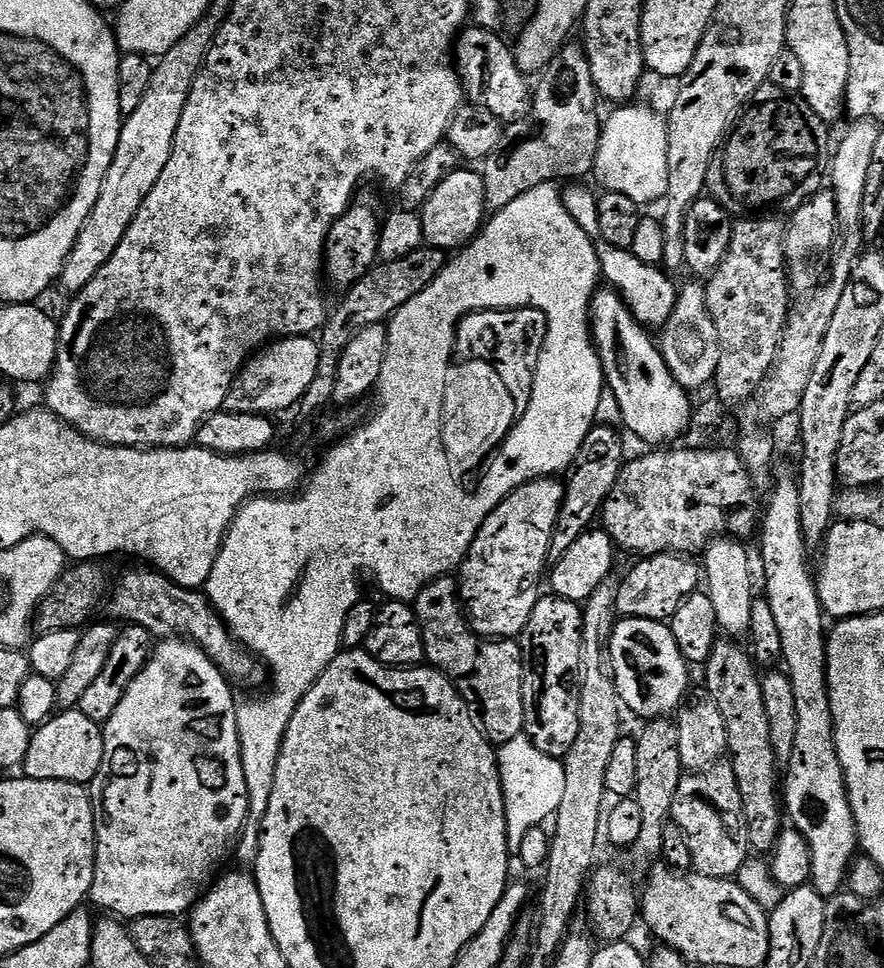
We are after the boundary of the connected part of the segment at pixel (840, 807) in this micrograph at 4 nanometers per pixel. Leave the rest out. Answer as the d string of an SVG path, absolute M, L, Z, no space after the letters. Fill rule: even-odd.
M777 467L774 472L774 484L776 480L776 489L772 492L772 497L768 500L768 508L763 509L762 523L758 528L758 537L760 536L760 560L758 556L758 564L764 567L764 592L762 592L763 599L770 602L770 610L774 614L774 622L778 626L778 635L782 638L782 654L780 655L782 661L783 671L788 673L790 684L794 686L794 711L798 713L798 726L794 729L794 751L790 753L790 758L786 761L786 768L782 776L782 804L786 809L786 816L790 819L791 827L796 828L804 835L808 843L808 851L812 853L812 878L810 881L811 887L816 889L819 896L831 898L845 887L848 873L858 855L858 845L860 839L856 833L856 823L854 822L854 814L850 810L850 798L846 790L846 778L842 770L842 762L838 758L838 750L836 749L836 731L834 730L834 714L830 710L830 694L828 693L828 677L830 675L830 653L828 650L828 640L826 637L826 627L824 628L824 620L826 621L826 613L824 607L820 605L818 598L818 590L816 589L816 577L813 569L808 569L808 555L810 549L808 544L802 538L802 524L800 507L798 503L798 490L800 489L800 482L795 471L792 472L788 468Z

